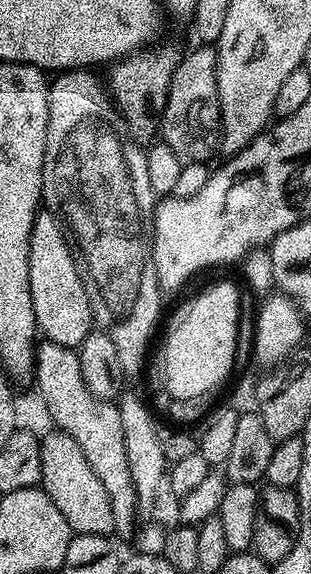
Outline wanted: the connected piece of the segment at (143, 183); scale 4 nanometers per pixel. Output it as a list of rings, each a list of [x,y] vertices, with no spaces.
[[[64,70],[48,86],[48,133],[42,174],[42,204],[57,217],[72,246],[76,269],[86,286],[90,298],[95,327],[114,342],[118,362],[122,362],[125,377],[132,378],[140,372],[156,323],[160,320],[162,289],[154,270],[152,253],[152,213],[154,197],[150,190],[150,177],[146,175],[146,151],[133,142],[122,127],[115,100],[105,81],[92,70]]]

